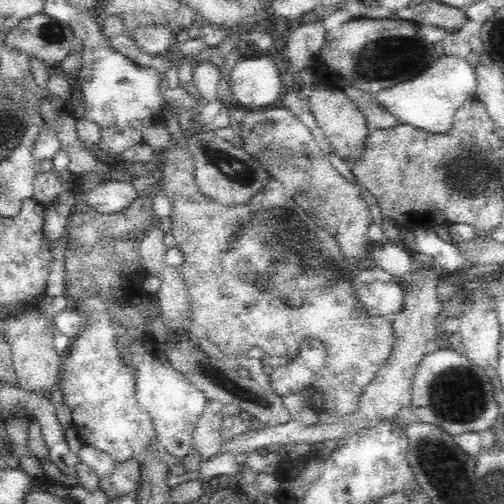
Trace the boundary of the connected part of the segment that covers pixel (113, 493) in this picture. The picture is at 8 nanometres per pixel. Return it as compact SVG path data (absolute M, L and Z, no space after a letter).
M130 458L124 462L115 462L114 468L108 474L100 476L98 480L99 487L106 492L110 501L124 494L134 494L142 482L140 461Z

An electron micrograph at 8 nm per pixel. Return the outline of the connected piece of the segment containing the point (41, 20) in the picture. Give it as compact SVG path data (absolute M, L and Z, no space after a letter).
M44 11L21 20L5 34L5 43L9 47L29 54L31 58L42 61L50 69L57 67L71 50L76 49L77 40L78 38L69 24L52 18Z

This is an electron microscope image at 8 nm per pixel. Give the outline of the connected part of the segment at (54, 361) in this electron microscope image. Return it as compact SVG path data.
M44 294L37 302L26 307L22 313L10 315L2 321L4 336L11 348L12 364L18 376L18 387L32 393L49 392L57 385L58 373L63 357L56 353L53 345L52 325L55 317L71 304L66 296Z

